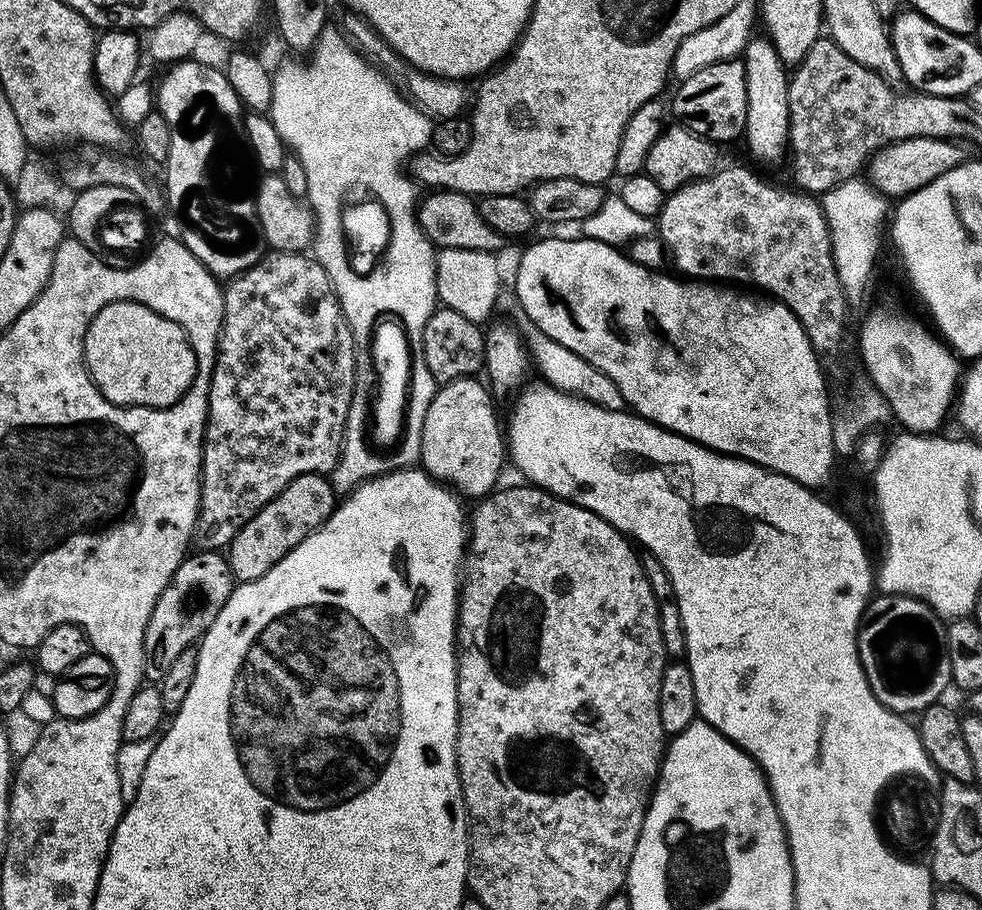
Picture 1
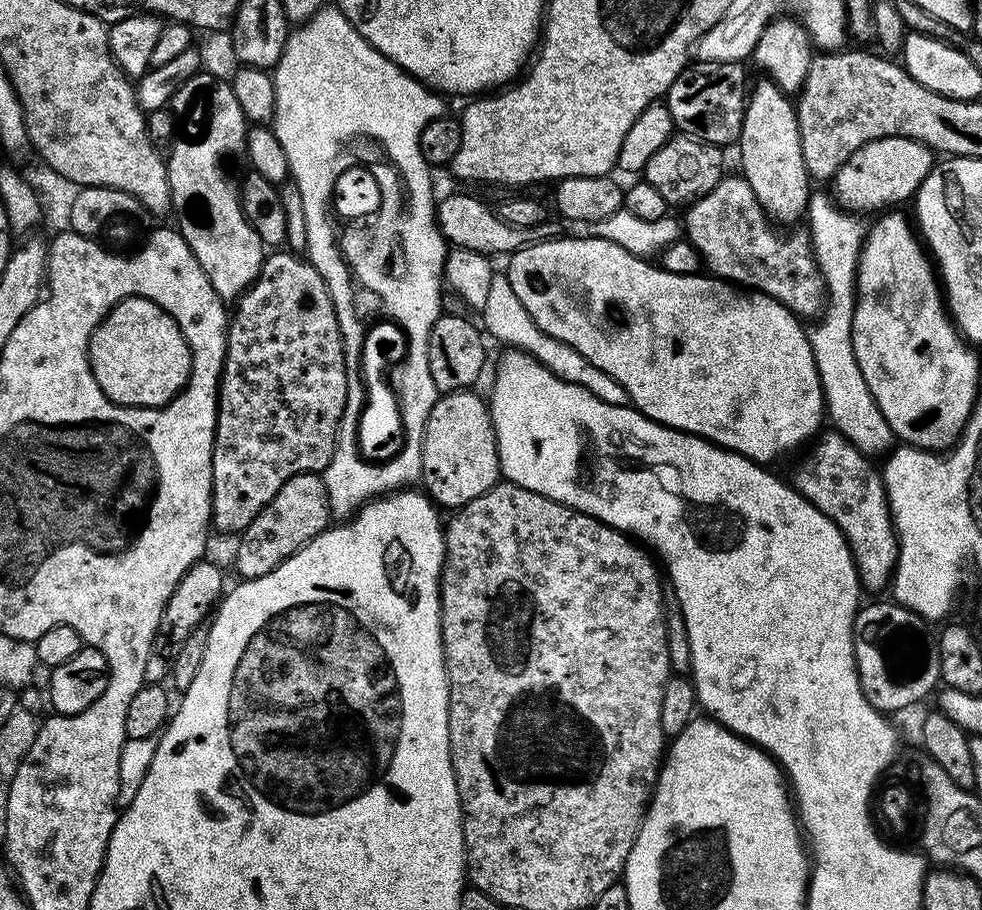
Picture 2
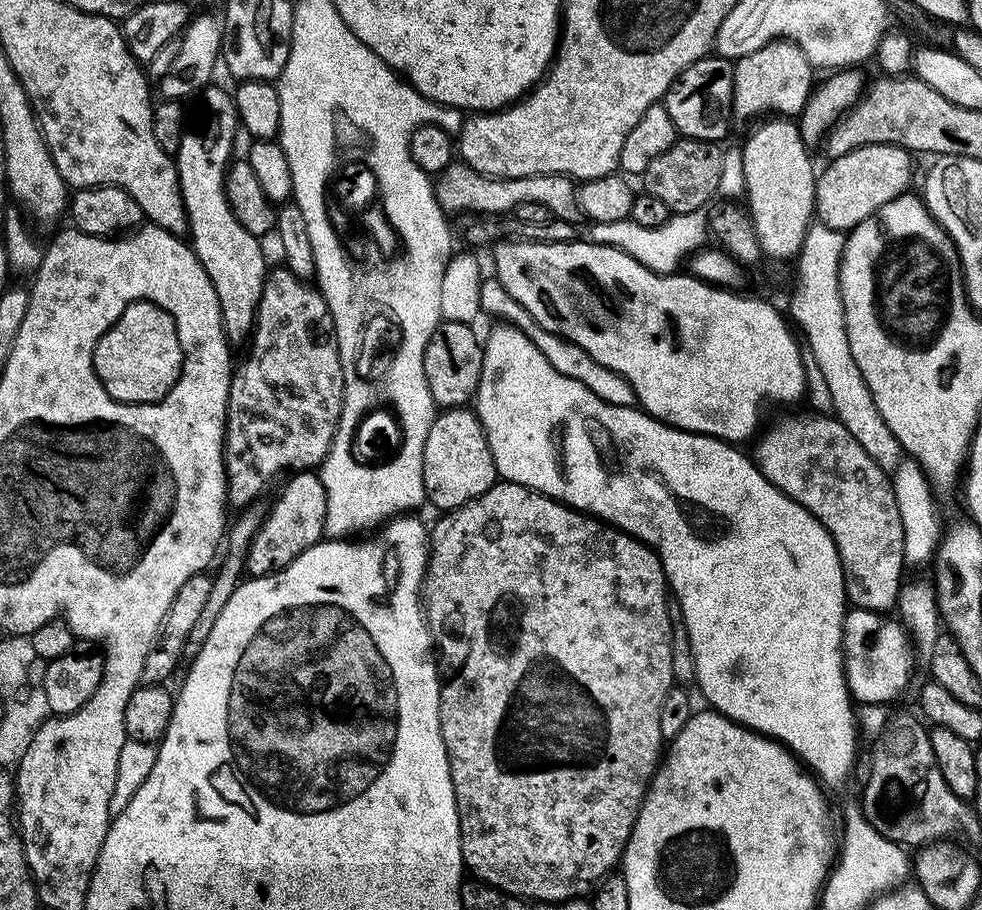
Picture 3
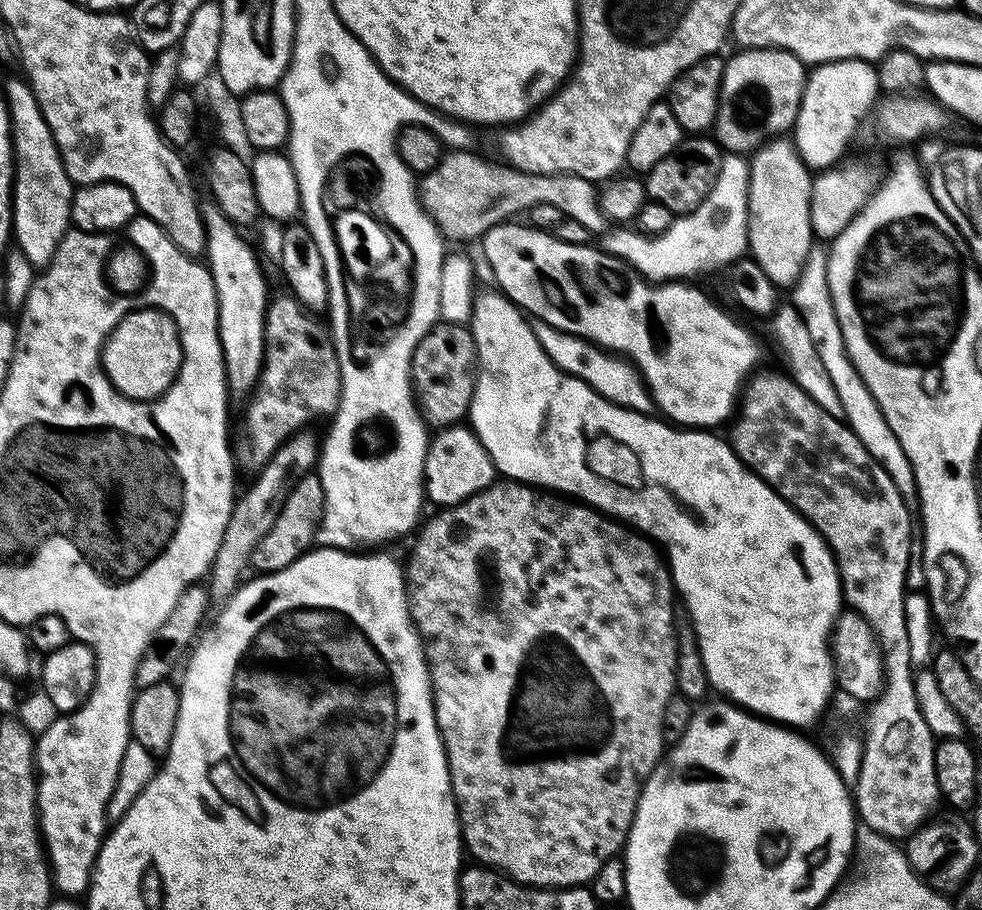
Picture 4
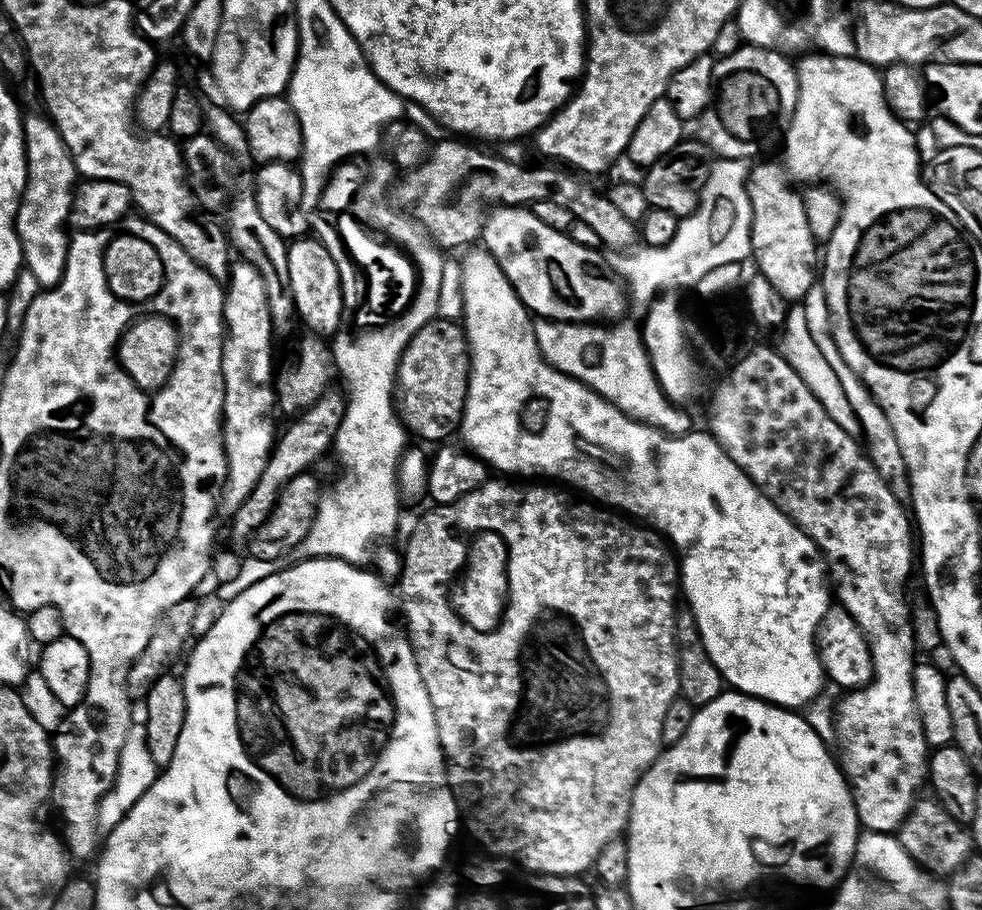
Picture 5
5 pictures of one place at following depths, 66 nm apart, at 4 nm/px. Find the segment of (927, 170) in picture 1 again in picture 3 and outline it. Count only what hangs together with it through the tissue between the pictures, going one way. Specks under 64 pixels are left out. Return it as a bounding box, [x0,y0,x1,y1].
[815,144,914,234]

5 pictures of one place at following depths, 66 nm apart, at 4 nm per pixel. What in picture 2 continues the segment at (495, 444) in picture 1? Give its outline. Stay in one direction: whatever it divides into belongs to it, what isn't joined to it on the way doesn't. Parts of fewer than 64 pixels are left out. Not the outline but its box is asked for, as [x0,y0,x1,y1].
[419,390,501,510]

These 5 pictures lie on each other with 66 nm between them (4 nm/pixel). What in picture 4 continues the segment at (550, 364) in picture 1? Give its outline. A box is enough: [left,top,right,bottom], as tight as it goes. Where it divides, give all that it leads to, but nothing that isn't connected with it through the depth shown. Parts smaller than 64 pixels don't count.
[529,318,653,414]

